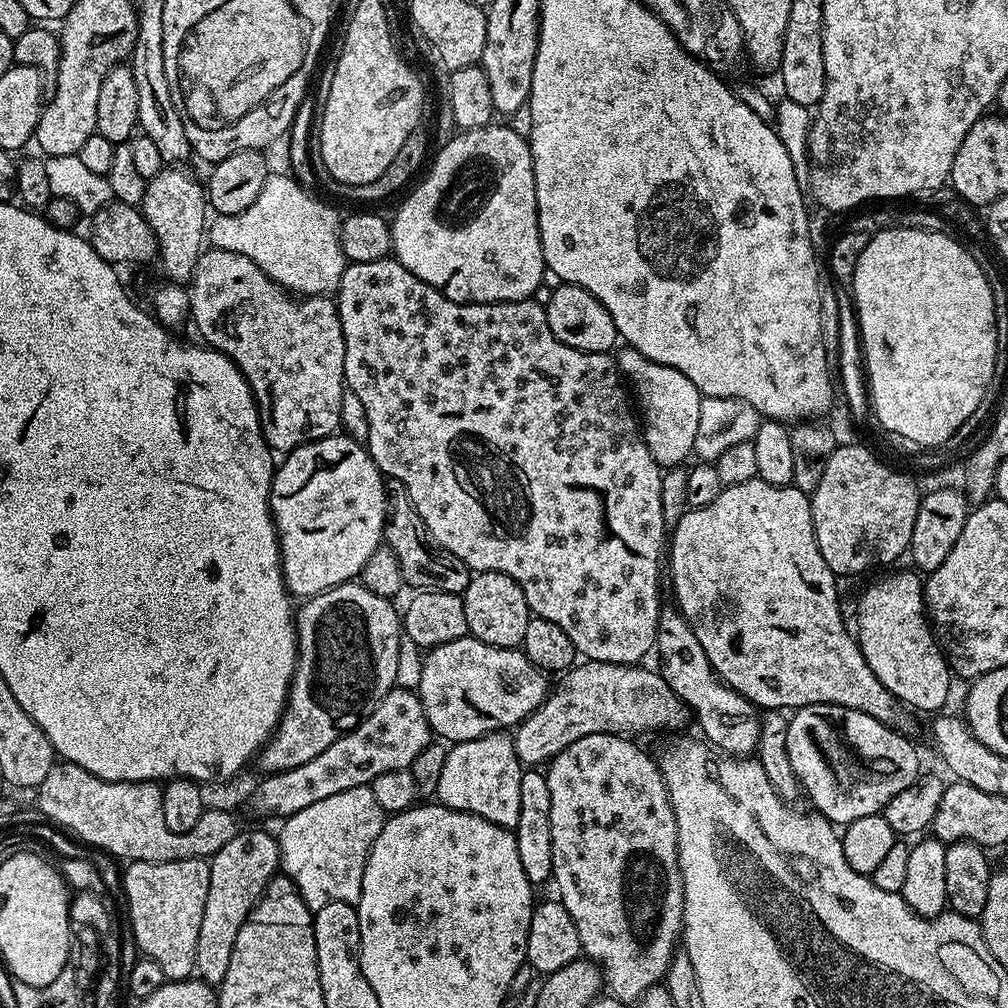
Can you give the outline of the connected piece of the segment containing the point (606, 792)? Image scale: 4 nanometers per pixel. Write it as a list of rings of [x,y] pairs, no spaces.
[[[595,732],[594,734],[586,734],[586,738],[578,738],[578,742],[570,742],[570,746],[566,746],[566,750],[562,750],[562,754],[558,754],[547,765],[546,775],[548,778],[548,785],[550,786],[550,842],[552,843],[552,849],[554,850],[554,866],[552,867],[552,880],[554,885],[560,893],[558,893],[558,899],[561,904],[566,906],[566,910],[570,914],[570,918],[574,922],[574,926],[578,930],[578,938],[580,939],[581,953],[587,959],[591,960],[593,964],[600,965],[600,971],[602,973],[603,983],[606,985],[607,991],[614,998],[618,998],[625,1006],[635,1005],[636,999],[641,996],[652,984],[658,984],[663,981],[664,976],[668,972],[668,967],[672,961],[672,955],[678,950],[678,941],[681,939],[684,931],[684,883],[682,882],[682,870],[678,866],[678,826],[676,825],[676,819],[674,818],[674,810],[670,806],[670,798],[668,797],[668,791],[666,790],[666,782],[664,781],[664,775],[660,773],[659,763],[655,759],[652,760],[639,748],[636,744],[631,744],[631,739],[614,736],[611,732]]]

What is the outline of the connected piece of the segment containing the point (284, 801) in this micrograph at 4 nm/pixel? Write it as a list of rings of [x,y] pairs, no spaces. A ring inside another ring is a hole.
[[[391,688],[357,728],[326,746],[318,758],[310,758],[310,762],[302,762],[297,768],[285,772],[265,775],[259,781],[257,791],[247,799],[247,807],[252,807],[260,816],[293,816],[314,802],[322,802],[322,798],[342,794],[342,790],[371,785],[378,774],[411,769],[414,758],[418,758],[431,742],[432,731],[419,695],[410,689]]]

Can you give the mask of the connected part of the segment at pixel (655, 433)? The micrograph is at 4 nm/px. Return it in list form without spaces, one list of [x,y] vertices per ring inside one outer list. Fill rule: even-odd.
[[[621,347],[618,363],[638,405],[642,435],[654,462],[664,470],[681,467],[684,459],[693,455],[694,434],[698,434],[698,406],[702,397],[694,382],[690,382],[686,374],[638,354],[636,348]]]

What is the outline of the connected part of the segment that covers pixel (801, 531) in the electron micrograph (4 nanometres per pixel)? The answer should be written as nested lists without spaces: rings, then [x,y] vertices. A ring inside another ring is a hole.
[[[753,482],[725,488],[718,494],[714,502],[706,508],[689,508],[684,517],[675,524],[670,532],[670,560],[672,556],[672,588],[676,591],[675,607],[688,620],[702,649],[712,664],[713,673],[728,687],[744,696],[760,710],[795,710],[814,706],[815,704],[837,704],[850,710],[858,710],[862,714],[870,714],[878,722],[889,726],[900,726],[904,720],[905,705],[897,700],[882,682],[870,670],[860,645],[855,643],[851,635],[844,636],[846,618],[838,610],[836,599],[836,573],[828,571],[826,558],[820,556],[818,542],[812,535],[812,502],[805,493],[795,490],[782,490],[773,484]]]

